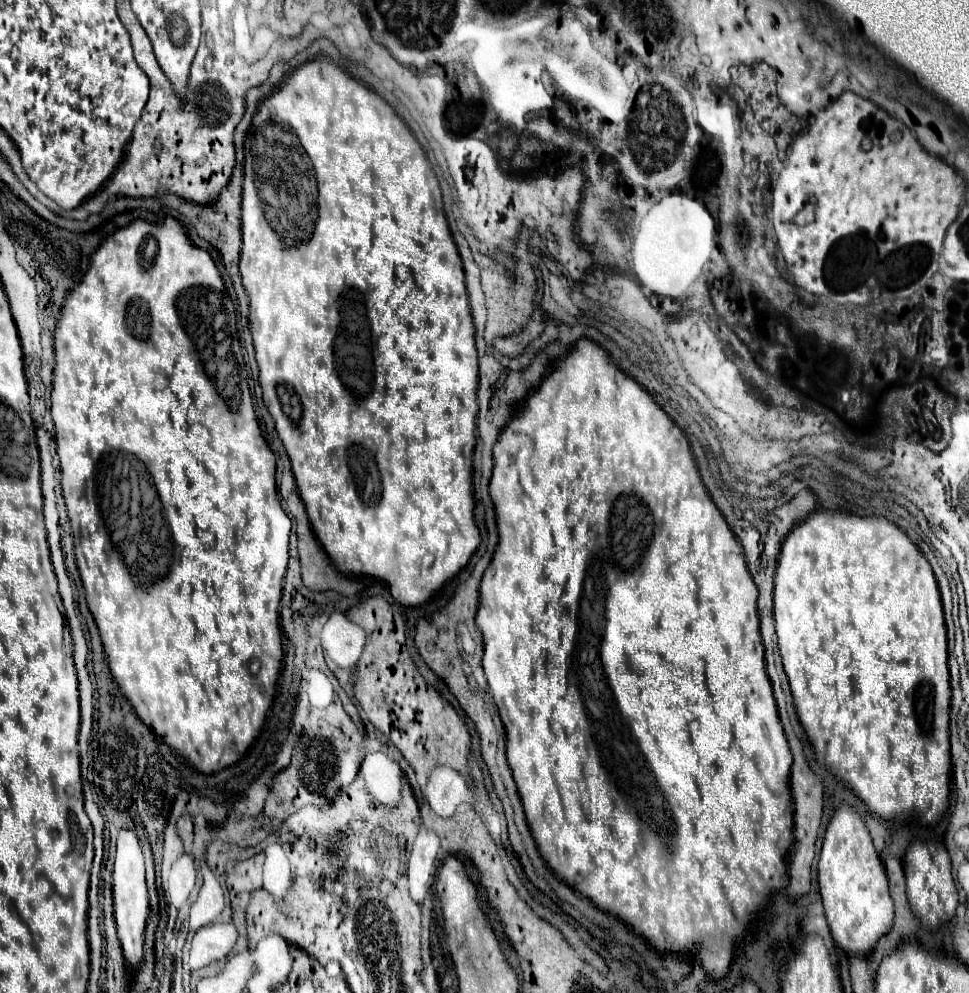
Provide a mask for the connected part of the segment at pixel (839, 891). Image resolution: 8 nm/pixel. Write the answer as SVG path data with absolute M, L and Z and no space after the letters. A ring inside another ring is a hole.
M839 805L827 825L825 839L823 839L823 849L819 855L819 865L817 865L817 877L819 877L819 891L825 907L825 917L831 929L831 935L837 943L847 953L869 953L869 949L875 947L877 939L889 931L889 923L893 923L893 901L889 895L889 881L883 869L883 863L873 847L869 829L863 821L863 817L849 805Z

